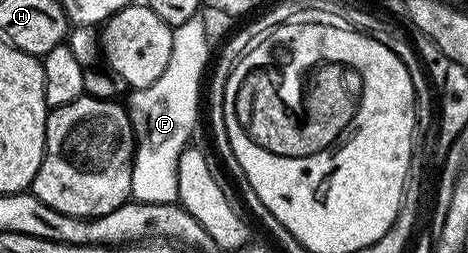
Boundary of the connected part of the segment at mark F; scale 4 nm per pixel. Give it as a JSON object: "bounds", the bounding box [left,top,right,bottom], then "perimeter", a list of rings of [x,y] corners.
{"bounds":[128,16,212,204],"perimeter":[[[196,16],[174,27],[171,57],[163,75],[154,84],[133,90],[128,95],[135,141],[131,176],[131,196],[134,201],[151,204],[178,201],[178,160],[195,130],[199,116],[199,82],[204,81],[203,72],[208,71],[212,59],[207,28],[201,19]]]}

